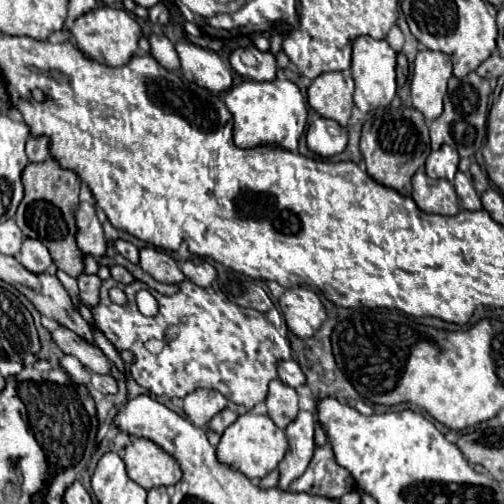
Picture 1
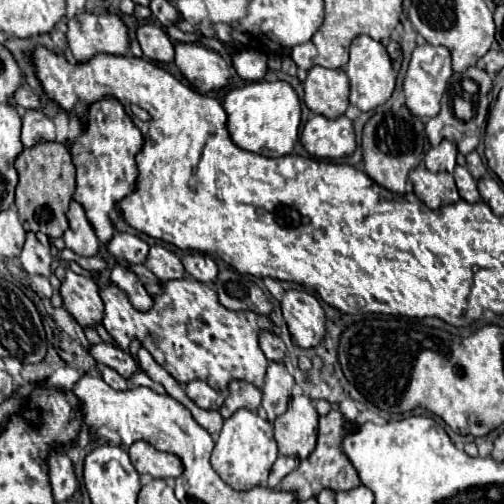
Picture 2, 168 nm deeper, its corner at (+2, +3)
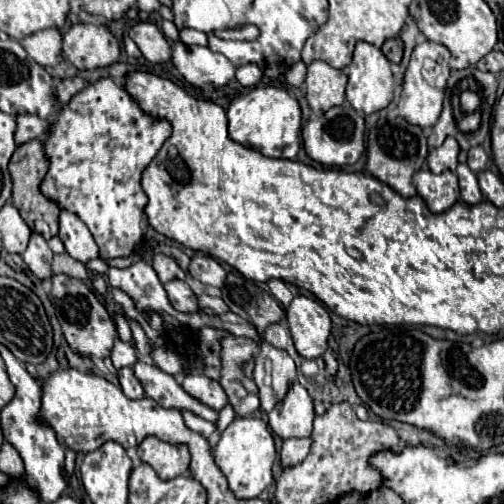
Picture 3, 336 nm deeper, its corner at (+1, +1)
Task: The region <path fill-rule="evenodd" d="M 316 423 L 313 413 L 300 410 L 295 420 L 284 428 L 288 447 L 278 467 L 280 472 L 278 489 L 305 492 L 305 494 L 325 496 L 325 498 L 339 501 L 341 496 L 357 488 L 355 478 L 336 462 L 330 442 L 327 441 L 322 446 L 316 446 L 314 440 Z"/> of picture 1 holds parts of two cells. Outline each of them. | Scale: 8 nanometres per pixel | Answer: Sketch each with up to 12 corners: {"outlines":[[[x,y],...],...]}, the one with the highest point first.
{"outlines":[[[300,410],[284,428],[278,489],[288,490],[314,456],[316,417]],[[330,442],[289,491],[338,500],[355,490],[353,475],[336,462]]]}

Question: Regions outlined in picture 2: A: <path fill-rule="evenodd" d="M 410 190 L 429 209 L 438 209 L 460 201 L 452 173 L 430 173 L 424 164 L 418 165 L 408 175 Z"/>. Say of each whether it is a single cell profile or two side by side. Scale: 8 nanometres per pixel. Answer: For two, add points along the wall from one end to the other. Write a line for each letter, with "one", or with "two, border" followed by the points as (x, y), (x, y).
A: one

